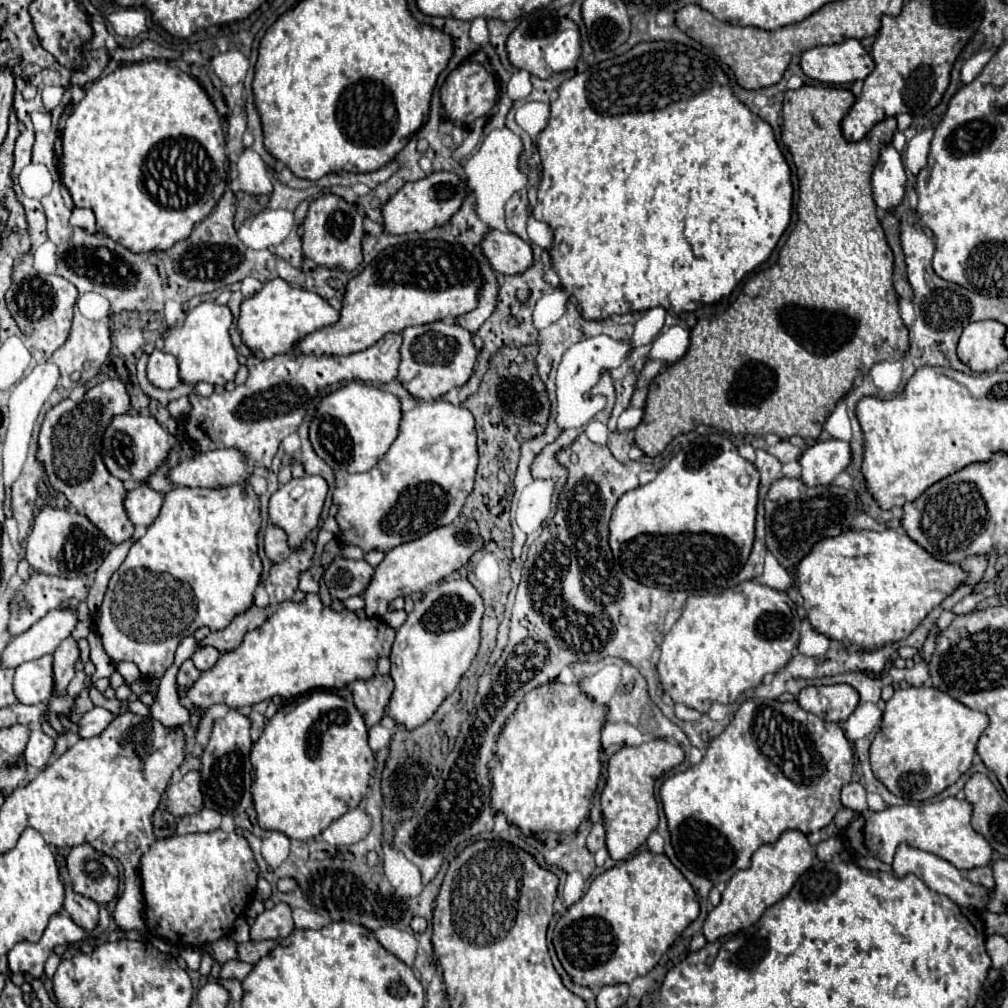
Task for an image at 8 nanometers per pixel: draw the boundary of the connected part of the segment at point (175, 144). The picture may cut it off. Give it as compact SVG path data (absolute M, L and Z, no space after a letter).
M140 61L140 63L126 63L120 65L114 73L96 79L94 83L86 85L86 95L80 103L72 105L72 111L64 123L62 129L62 157L60 157L60 173L62 183L70 191L72 201L76 207L88 207L96 215L96 225L102 233L106 233L116 243L124 245L126 249L134 253L148 253L158 249L170 249L174 243L186 239L194 225L208 217L208 213L214 209L212 191L220 183L220 167L224 167L226 155L224 155L224 133L222 133L222 119L212 105L206 91L200 87L200 83L190 77L188 73L180 71L178 67L170 67L164 61Z

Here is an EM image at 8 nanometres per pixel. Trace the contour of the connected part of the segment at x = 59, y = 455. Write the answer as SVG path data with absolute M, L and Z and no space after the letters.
M108 379L88 389L80 401L64 399L52 407L44 417L38 439L38 461L44 465L52 487L64 493L76 511L84 513L112 545L128 541L134 533L134 525L122 507L126 489L120 479L114 479L106 471L102 457L96 451L96 437L102 437L106 423L110 423L114 415L128 413L128 409L130 397L124 383L118 379Z

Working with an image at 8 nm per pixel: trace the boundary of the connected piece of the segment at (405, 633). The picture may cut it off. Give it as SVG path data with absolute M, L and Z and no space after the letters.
M466 579L432 585L426 595L416 601L408 621L396 631L396 641L390 653L394 691L386 705L386 715L390 715L400 727L416 729L426 723L446 695L458 687L462 675L476 657L482 615L482 599Z

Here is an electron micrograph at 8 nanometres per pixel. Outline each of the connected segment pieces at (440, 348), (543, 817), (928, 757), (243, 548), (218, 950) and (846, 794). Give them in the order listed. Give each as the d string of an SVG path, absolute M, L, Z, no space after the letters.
M426 323L418 327L406 327L402 331L398 381L418 401L432 401L442 397L454 387L462 387L476 365L478 349L472 345L472 333L456 323Z
M546 683L522 699L518 709L508 719L496 741L496 759L498 765L490 773L490 807L496 813L502 813L510 825L518 827L524 835L530 833L576 833L578 825L590 813L590 799L596 791L600 777L600 729L606 721L606 707L590 701L578 685L564 683Z
M934 687L898 689L886 703L880 731L870 745L872 771L890 793L902 799L932 799L970 769L976 741L986 725L984 713L950 699L944 691Z
M240 481L224 489L170 489L164 495L160 515L148 527L146 535L130 547L128 557L112 575L104 601L96 611L94 625L110 659L114 663L132 661L144 677L160 679L174 663L174 651L182 637L194 635L198 627L218 631L238 611L246 611L254 601L254 589L262 573L256 545L260 523L260 499L250 481Z
M222 937L222 939L218 939L218 941L214 941L212 945L212 951L214 951L214 959L220 963L220 965L224 965L226 961L232 961L232 959L236 959L236 941L232 939L232 937Z
M850 781L848 785L842 787L842 805L856 811L856 813L866 811L868 809L868 805L866 805L866 789L860 783Z

